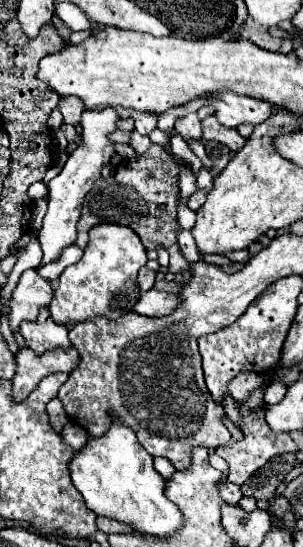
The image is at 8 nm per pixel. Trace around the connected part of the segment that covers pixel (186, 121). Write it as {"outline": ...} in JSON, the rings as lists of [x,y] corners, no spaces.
{"outline":[[[196,113],[186,115],[186,117],[180,117],[180,119],[176,121],[176,127],[174,127],[174,129],[176,129],[176,133],[182,135],[184,139],[190,139],[190,137],[194,137],[194,139],[202,139],[200,119],[198,119]]]}

